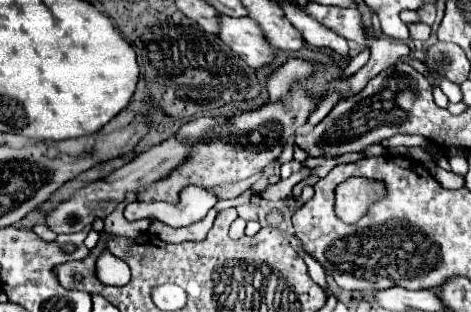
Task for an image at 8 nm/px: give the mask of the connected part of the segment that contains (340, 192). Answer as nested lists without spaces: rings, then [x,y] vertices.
[[[347,178],[335,188],[335,214],[345,224],[357,224],[367,210],[387,196],[383,182],[373,178]]]

